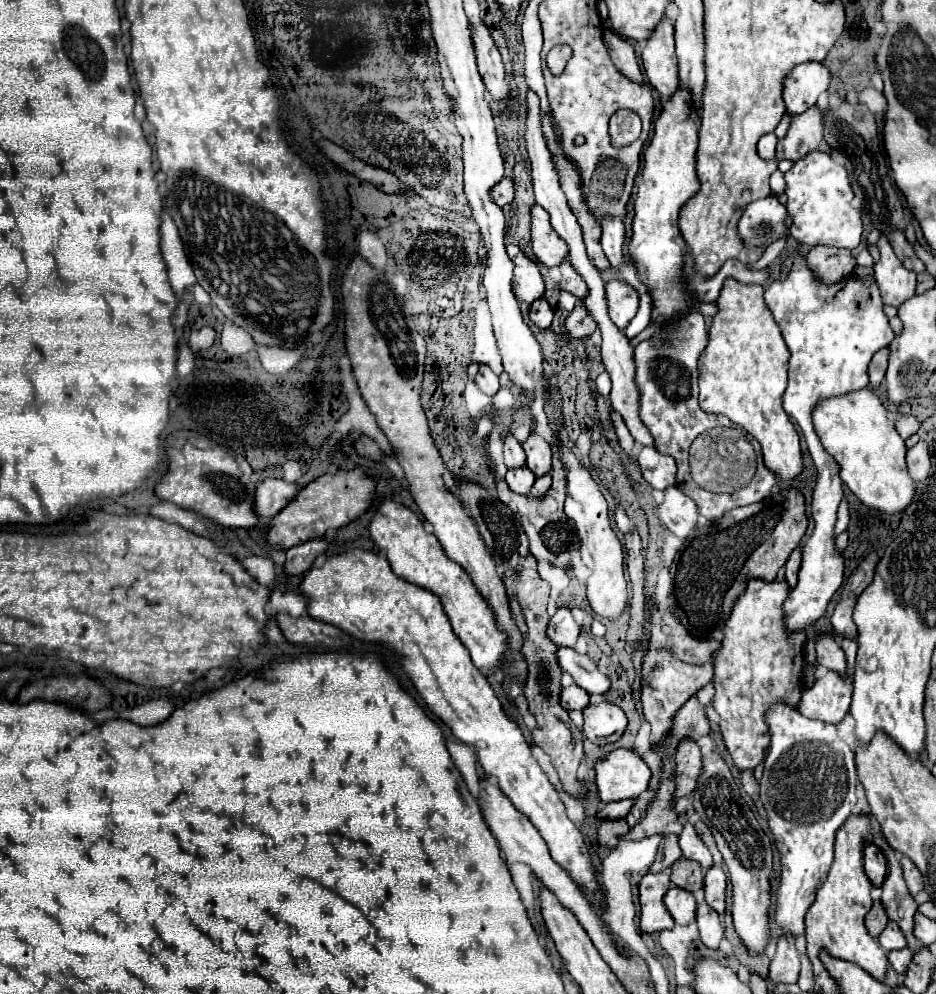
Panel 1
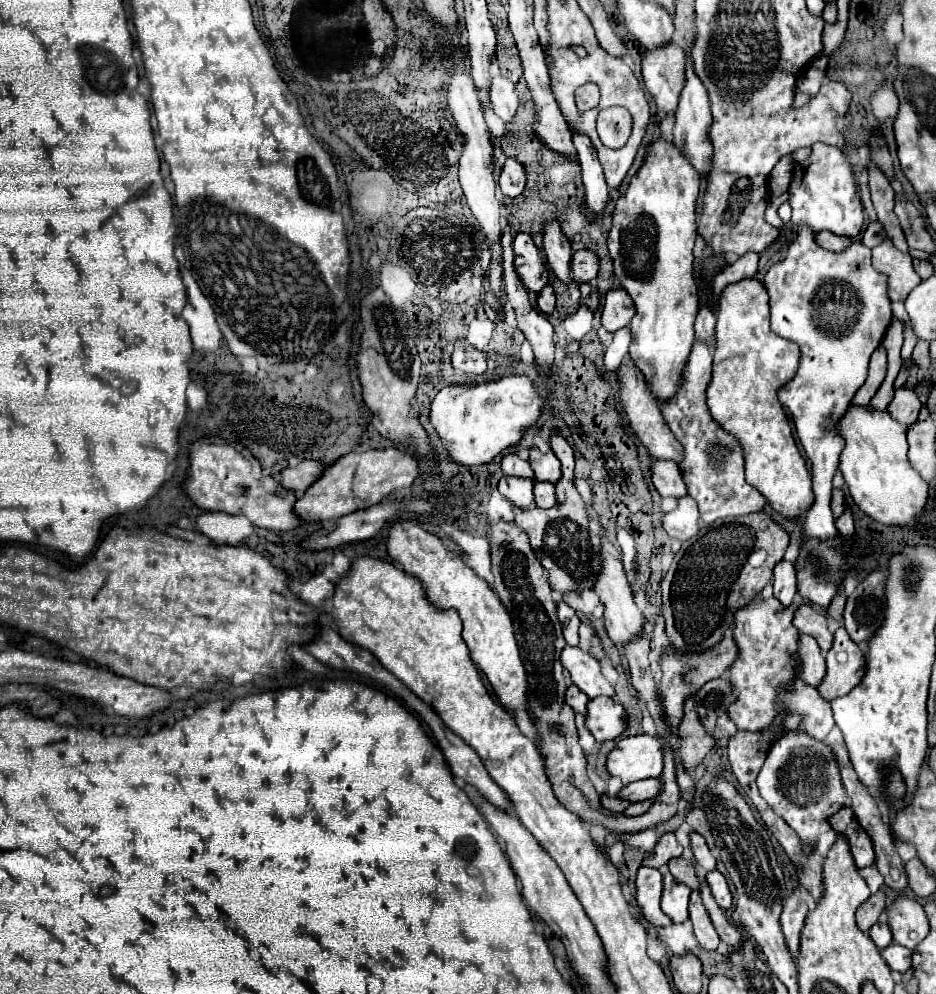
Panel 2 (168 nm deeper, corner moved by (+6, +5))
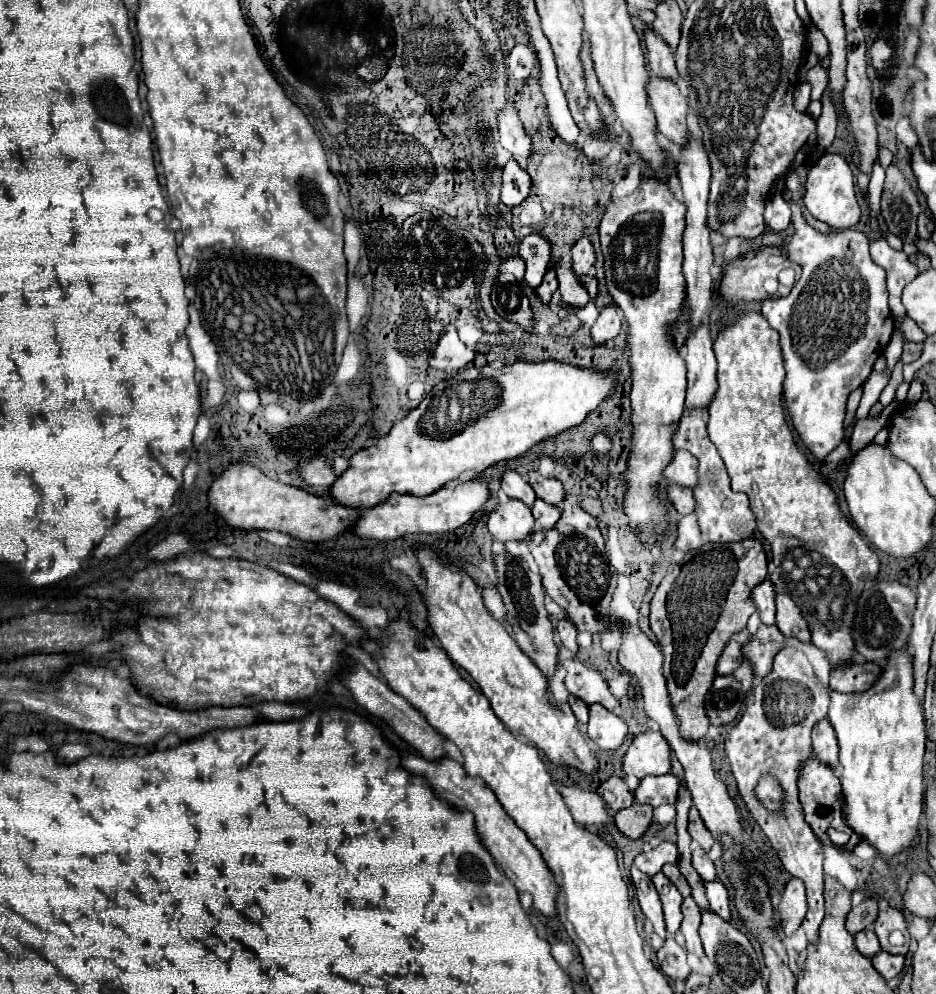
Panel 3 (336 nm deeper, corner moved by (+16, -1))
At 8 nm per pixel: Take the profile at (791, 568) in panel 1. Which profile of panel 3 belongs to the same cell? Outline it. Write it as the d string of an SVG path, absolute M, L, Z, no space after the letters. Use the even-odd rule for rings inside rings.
M766 579L764 583L760 583L756 587L756 591L752 591L752 601L758 609L758 615L760 615L760 621L764 625L772 625L774 623L774 611L776 611L776 605L774 605L774 587L772 583Z

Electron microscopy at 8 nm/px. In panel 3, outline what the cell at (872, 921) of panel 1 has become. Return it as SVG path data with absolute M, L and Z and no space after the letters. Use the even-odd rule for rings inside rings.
M874 897L864 899L858 907L852 907L852 911L846 917L846 929L854 935L866 927L870 927L878 917L878 903Z

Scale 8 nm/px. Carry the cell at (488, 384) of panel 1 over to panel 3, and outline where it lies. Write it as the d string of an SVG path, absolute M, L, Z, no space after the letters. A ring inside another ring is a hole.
M448 325L442 331L440 341L430 355L430 365L436 369L442 369L442 371L458 371L458 369L466 367L468 363L472 363L472 359L474 359L474 351L470 347L466 347L458 339L456 329L452 325Z

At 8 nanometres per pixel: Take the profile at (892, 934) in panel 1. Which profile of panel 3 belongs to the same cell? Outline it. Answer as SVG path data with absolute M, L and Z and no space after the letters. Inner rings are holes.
M864 929L864 931L856 933L854 935L854 945L866 957L874 957L880 951L880 943L878 943L876 933L872 929Z

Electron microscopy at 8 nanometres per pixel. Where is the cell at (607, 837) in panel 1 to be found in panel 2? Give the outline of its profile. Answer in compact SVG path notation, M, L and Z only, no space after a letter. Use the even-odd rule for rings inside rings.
M602 795L600 797L600 801L602 801L602 807L604 809L610 809L610 811L614 811L614 813L622 813L630 803L628 801L624 801L624 799L618 799L618 797L608 797L608 795Z

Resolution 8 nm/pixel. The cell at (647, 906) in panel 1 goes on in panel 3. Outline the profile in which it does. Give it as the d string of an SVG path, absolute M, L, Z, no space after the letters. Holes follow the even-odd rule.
M632 867L632 883L636 887L636 895L638 895L644 917L652 923L654 931L664 939L666 927L664 927L664 915L662 915L662 905L660 905L660 899L658 899L656 887L652 885L650 877L644 875L642 871L638 871L636 867Z

